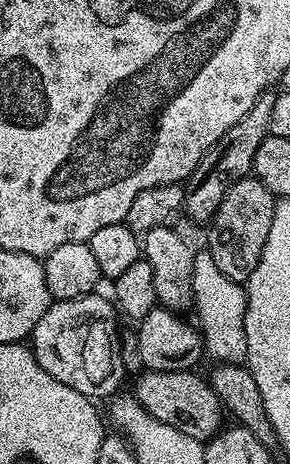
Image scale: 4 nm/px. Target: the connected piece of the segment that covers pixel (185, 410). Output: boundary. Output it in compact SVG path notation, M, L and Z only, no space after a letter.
M193 369L176 372L146 370L134 382L133 401L142 409L147 410L156 420L164 424L172 424L172 428L180 428L184 436L209 440L223 425L224 407L218 401L216 392L210 387L209 381L203 375L201 378L194 373L198 372Z

